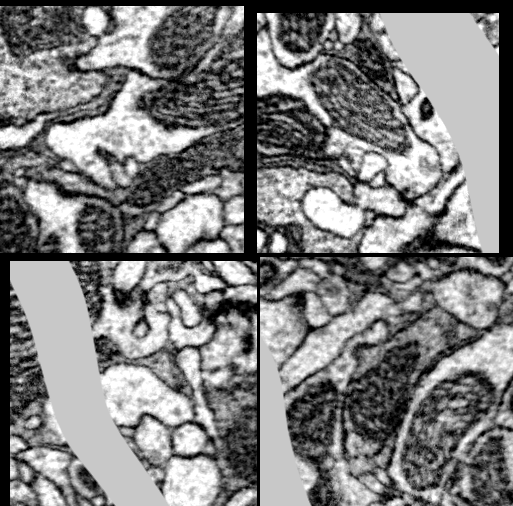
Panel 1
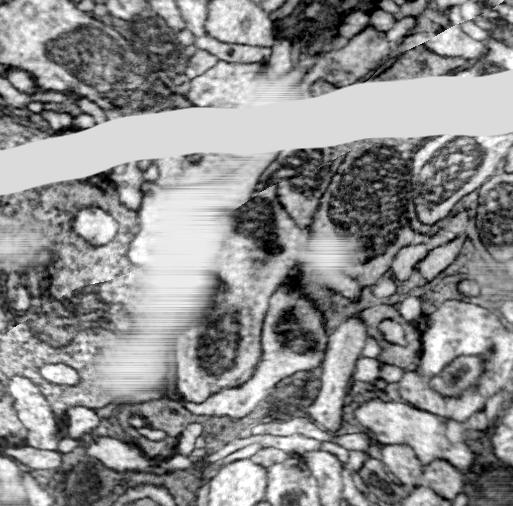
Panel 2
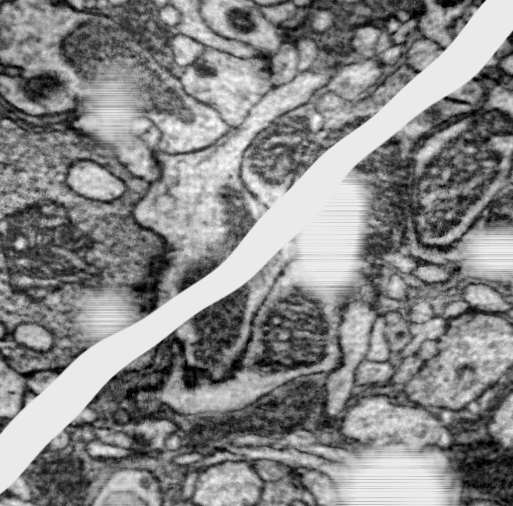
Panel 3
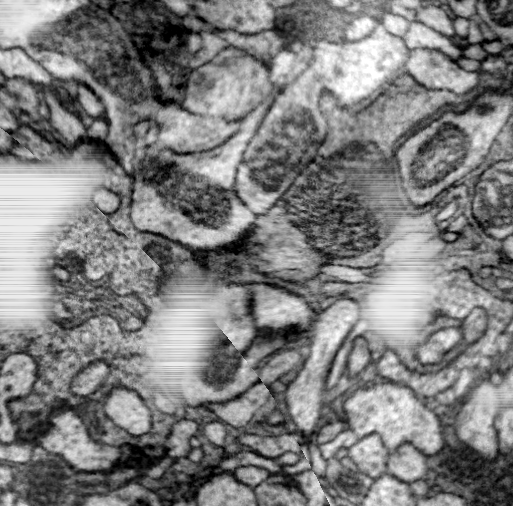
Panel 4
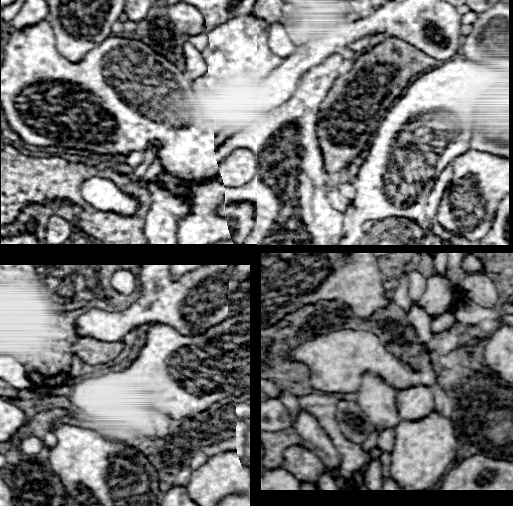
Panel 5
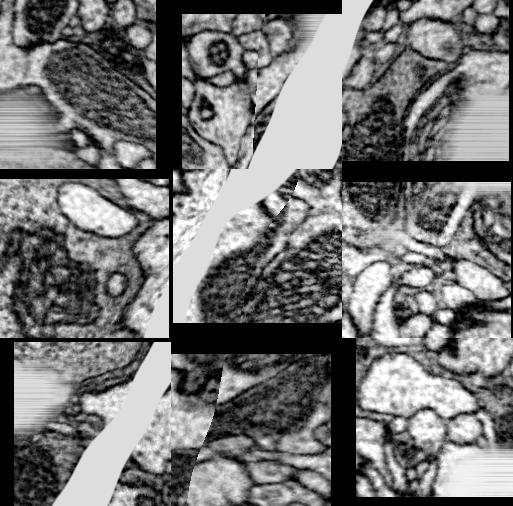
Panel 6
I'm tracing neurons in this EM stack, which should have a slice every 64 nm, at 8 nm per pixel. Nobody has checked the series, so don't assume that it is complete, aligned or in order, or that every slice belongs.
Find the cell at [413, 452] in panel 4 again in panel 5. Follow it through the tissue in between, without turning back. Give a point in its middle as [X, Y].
[414, 404]

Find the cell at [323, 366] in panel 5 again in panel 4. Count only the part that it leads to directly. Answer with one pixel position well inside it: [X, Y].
[396, 411]

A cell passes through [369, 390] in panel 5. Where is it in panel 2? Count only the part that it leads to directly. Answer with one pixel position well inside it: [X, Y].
[403, 463]

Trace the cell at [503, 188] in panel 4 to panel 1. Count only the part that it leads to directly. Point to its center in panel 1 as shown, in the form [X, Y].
[494, 468]

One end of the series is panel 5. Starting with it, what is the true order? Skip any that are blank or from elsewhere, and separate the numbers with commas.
5, 1, 6, 3, 2, 4

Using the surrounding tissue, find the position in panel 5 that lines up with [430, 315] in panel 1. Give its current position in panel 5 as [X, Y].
[392, 48]

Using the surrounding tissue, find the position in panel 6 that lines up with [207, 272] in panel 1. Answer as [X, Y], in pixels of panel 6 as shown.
[451, 280]

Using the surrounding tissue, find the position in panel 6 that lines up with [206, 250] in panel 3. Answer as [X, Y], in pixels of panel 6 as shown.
[234, 265]

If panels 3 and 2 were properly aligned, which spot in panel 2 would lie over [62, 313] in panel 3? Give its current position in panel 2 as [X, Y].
[87, 350]

